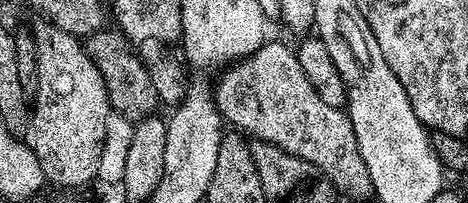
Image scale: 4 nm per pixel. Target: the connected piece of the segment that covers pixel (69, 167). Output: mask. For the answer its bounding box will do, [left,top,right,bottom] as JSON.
[29,21,111,187]

